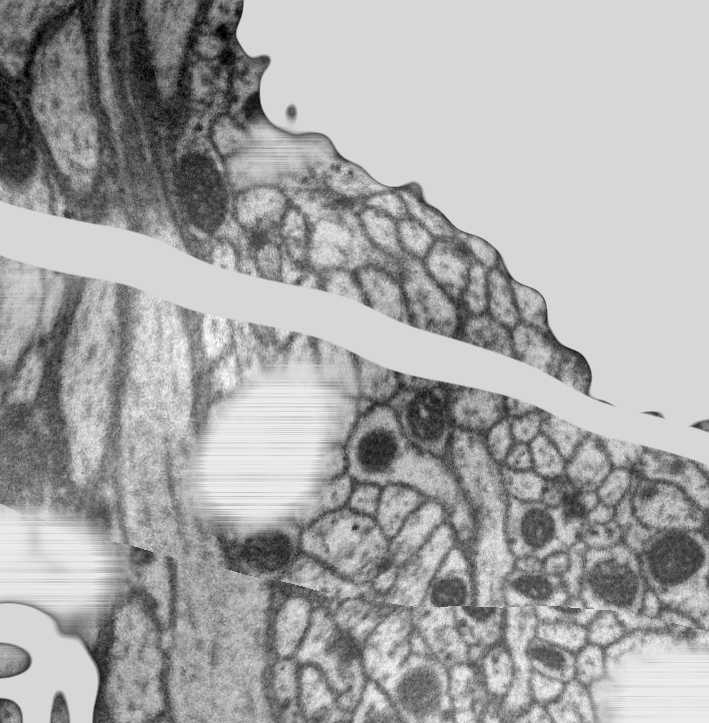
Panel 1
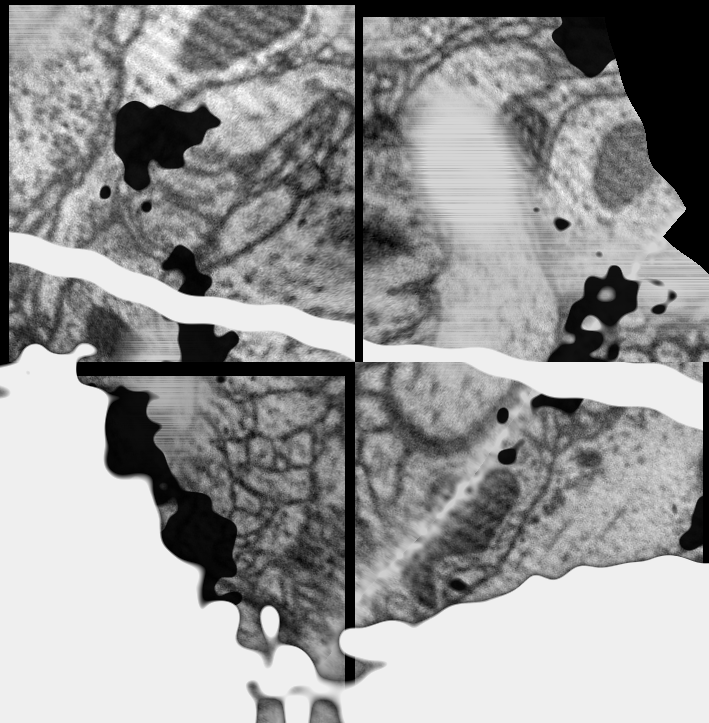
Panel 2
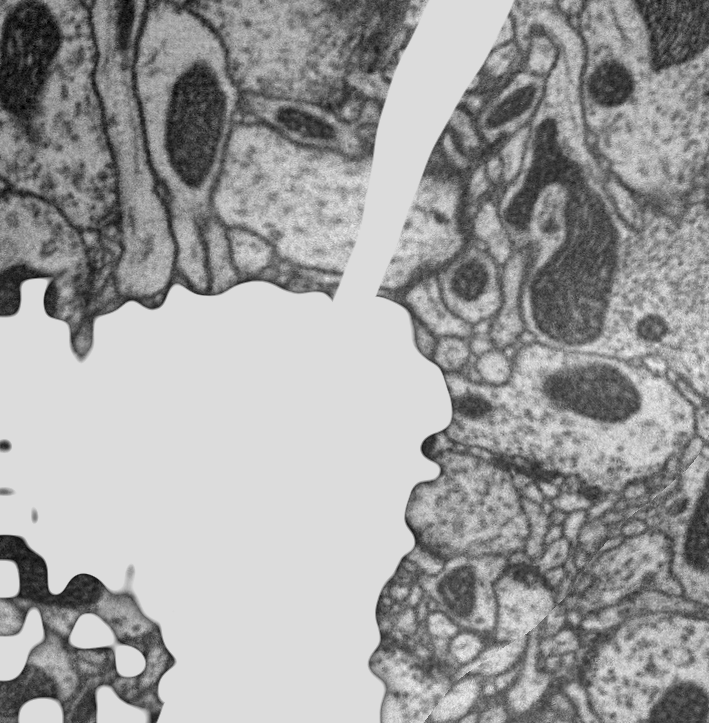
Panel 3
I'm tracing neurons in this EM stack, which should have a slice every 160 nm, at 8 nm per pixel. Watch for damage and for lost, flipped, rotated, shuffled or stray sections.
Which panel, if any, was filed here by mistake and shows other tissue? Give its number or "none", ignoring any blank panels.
1

